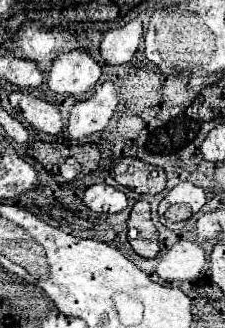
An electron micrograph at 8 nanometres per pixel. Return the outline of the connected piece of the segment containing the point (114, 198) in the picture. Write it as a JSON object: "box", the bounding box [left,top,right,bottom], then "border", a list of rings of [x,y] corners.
{"box":[84,183,128,213],"border":[[[106,183],[90,185],[84,193],[84,203],[96,213],[120,213],[128,207],[126,195]]]}

